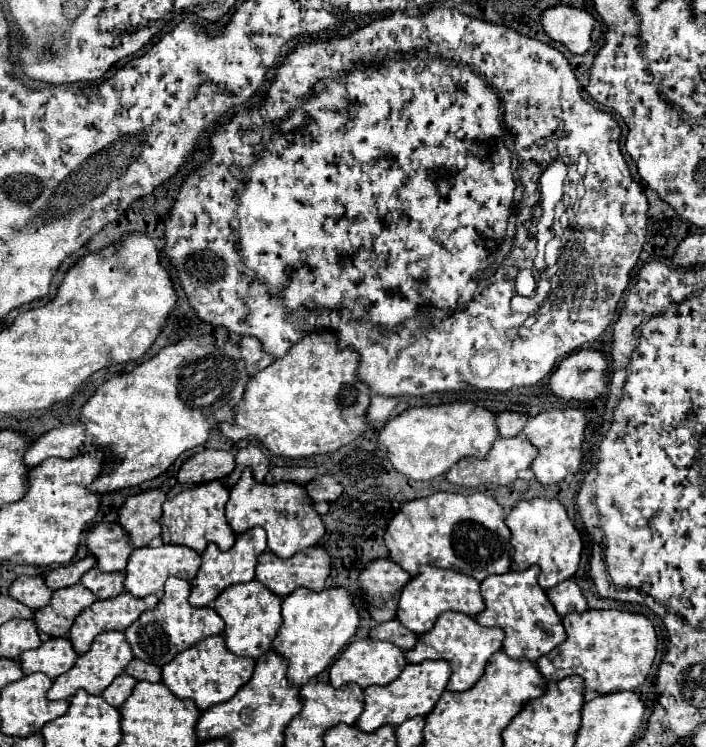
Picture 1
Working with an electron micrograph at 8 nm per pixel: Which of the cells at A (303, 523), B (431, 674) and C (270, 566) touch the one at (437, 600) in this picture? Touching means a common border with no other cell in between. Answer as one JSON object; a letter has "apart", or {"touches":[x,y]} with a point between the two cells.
{"A":"apart","B":"apart","C":"apart"}

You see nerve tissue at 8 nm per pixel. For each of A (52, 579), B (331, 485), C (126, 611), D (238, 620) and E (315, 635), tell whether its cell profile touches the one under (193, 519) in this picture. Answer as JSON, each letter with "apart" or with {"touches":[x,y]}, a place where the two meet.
{"A":"apart","B":"apart","C":"apart","D":"apart","E":"apart"}

